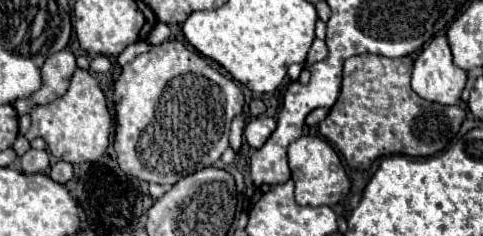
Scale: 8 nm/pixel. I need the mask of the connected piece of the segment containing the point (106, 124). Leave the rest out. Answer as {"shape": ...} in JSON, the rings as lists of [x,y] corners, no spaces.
{"shape":[[[76,70],[70,82],[70,88],[64,96],[56,98],[48,106],[36,106],[32,110],[32,124],[26,132],[26,138],[32,140],[42,136],[48,144],[48,150],[58,160],[66,160],[70,164],[84,164],[98,160],[108,144],[112,132],[112,118],[106,108],[106,98],[98,86],[98,80],[90,76],[90,72]]]}

